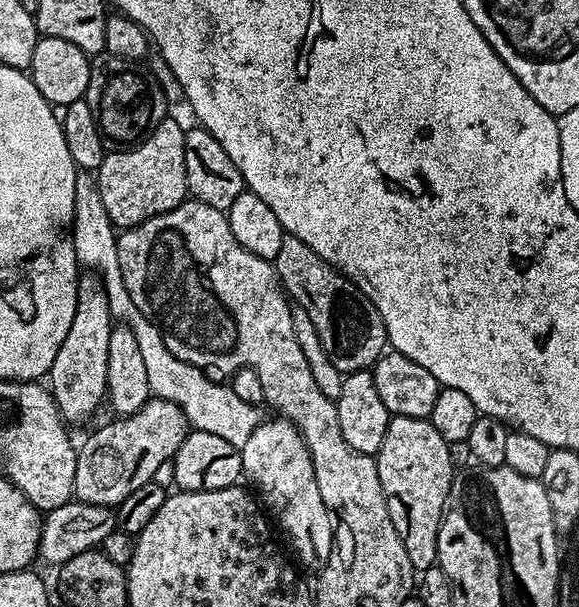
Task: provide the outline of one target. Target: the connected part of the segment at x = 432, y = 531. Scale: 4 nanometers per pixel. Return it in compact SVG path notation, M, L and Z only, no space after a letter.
M393 416L375 459L379 482L387 498L387 514L391 514L391 522L395 522L395 530L401 536L403 550L407 550L407 558L411 558L411 566L414 570L422 570L436 565L439 526L455 475L449 444L428 418Z

